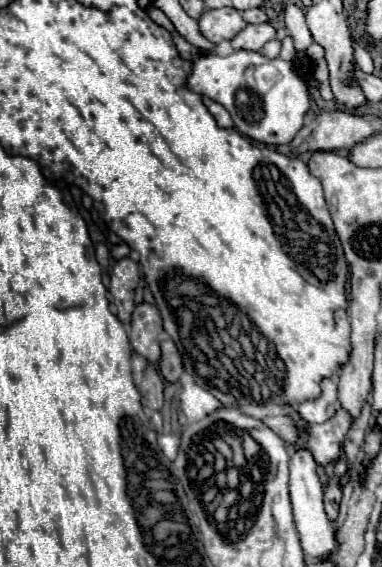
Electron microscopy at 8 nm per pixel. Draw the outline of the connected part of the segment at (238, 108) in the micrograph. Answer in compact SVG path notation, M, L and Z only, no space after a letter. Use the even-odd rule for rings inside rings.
M236 50L230 56L200 54L194 60L194 68L188 78L188 88L222 104L230 112L234 128L240 134L272 146L290 144L290 140L302 128L304 114L310 110L308 84L296 74L294 64L284 62L280 58L270 60L260 52ZM266 64L274 66L274 90L268 90L268 94L264 94L266 90L260 90L258 82L258 70Z

